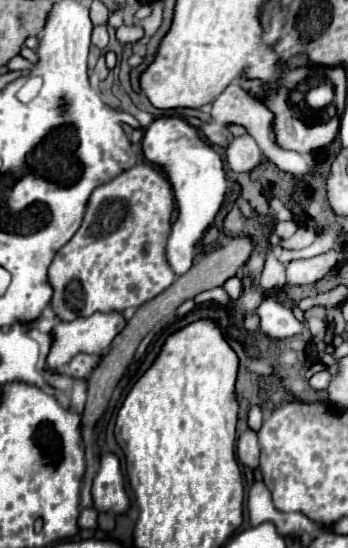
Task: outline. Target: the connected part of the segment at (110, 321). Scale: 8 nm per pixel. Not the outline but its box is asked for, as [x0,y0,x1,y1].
[46,313,126,369]

